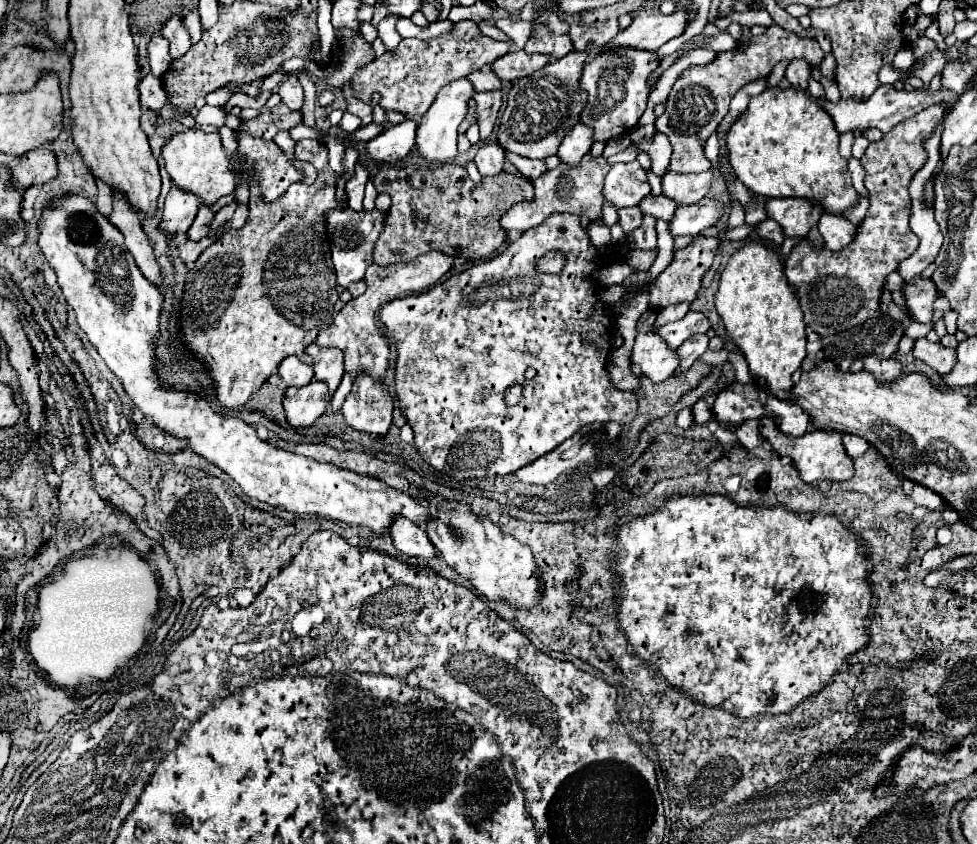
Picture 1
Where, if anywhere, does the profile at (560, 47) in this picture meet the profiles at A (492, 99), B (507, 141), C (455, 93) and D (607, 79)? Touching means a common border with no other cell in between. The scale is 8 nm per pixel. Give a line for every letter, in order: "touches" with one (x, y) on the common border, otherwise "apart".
A: apart
B: touches (561, 57)
C: apart
D: apart

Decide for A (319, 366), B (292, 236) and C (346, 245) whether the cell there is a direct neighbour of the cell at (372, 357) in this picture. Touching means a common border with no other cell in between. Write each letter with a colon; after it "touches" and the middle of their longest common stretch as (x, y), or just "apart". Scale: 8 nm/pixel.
A: touches (338, 350)
B: touches (324, 328)
C: touches (366, 269)

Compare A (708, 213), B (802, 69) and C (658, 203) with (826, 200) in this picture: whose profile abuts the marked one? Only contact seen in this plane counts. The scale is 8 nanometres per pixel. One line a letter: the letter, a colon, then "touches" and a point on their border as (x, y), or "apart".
A: apart
B: touches (798, 89)
C: apart

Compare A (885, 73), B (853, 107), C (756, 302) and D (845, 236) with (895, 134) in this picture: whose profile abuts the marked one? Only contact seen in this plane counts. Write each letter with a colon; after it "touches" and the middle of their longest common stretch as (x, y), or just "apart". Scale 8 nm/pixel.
A: apart
B: touches (913, 115)
C: touches (794, 294)
D: touches (845, 246)

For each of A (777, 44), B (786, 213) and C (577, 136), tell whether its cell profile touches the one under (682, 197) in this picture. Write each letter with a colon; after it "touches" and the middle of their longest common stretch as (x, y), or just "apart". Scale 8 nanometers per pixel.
A: touches (689, 172)
B: apart
C: apart

